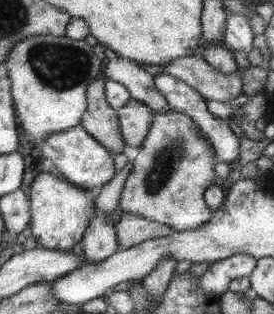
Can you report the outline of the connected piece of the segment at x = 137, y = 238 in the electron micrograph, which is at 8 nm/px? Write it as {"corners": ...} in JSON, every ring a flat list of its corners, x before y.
{"corners":[[124,213,115,228,120,249,139,245,149,239,165,237,173,232,168,225,130,213]]}

